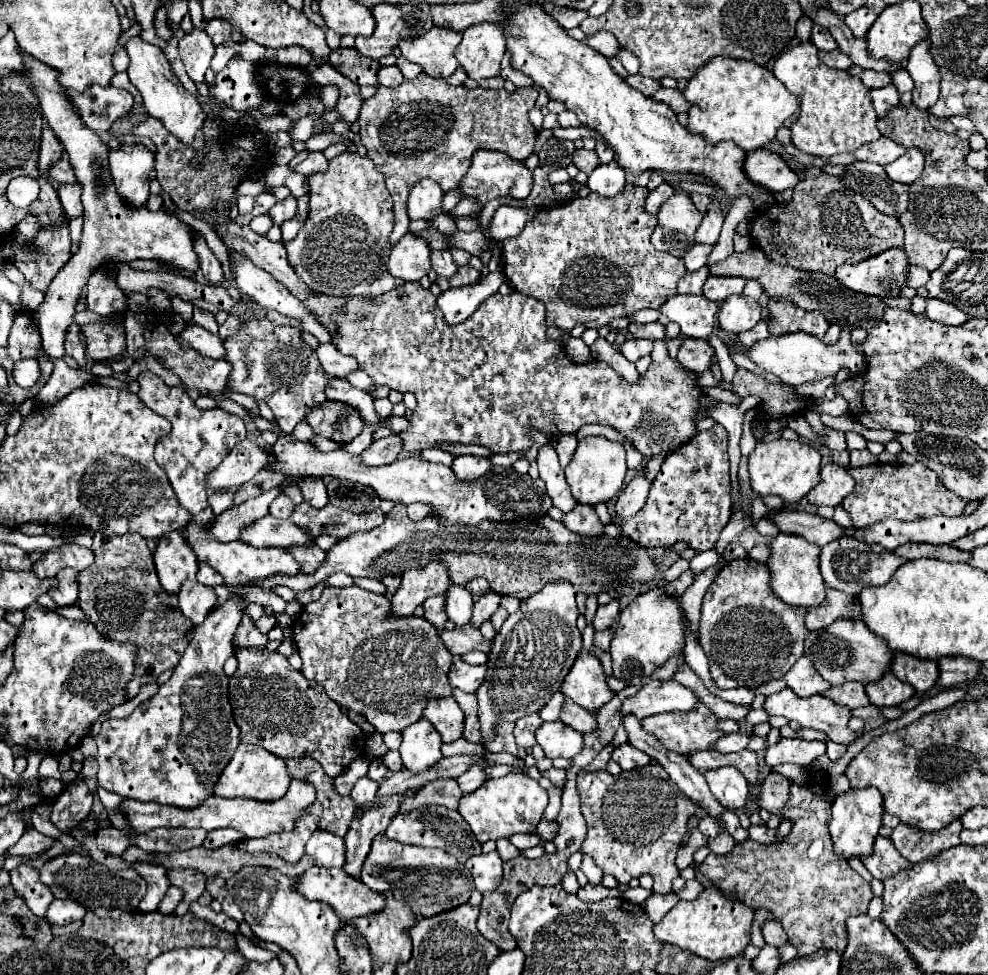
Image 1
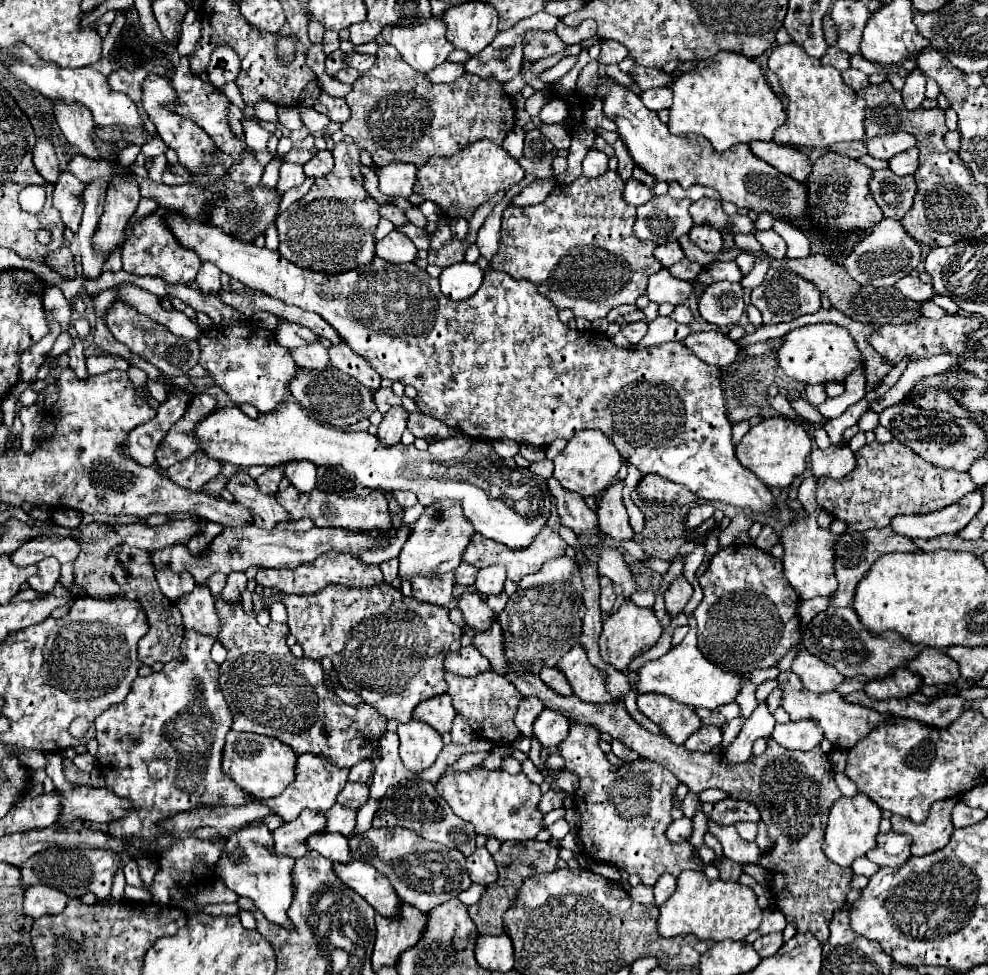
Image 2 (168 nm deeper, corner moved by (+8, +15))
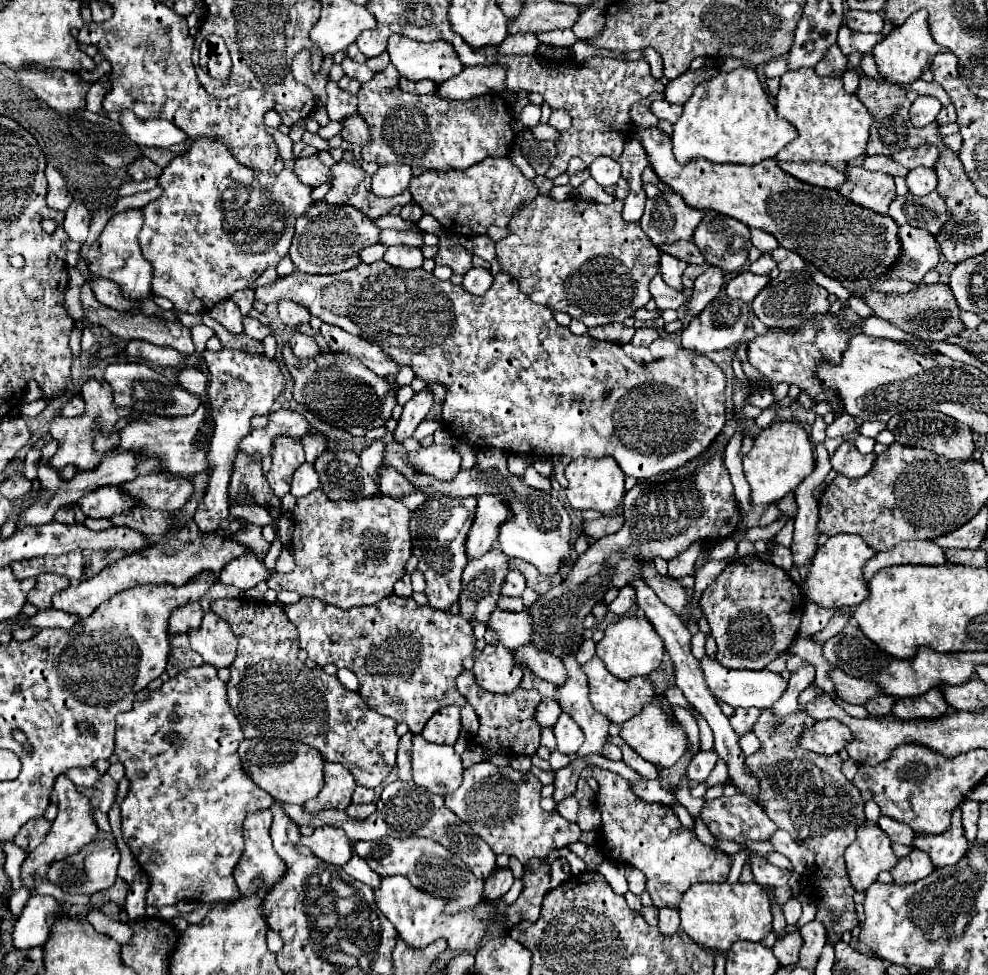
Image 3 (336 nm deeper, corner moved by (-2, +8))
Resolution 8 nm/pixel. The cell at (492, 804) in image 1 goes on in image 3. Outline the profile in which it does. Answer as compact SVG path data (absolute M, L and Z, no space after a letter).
M481 761L463 769L463 783L445 797L445 805L459 819L469 823L495 855L515 855L521 863L527 863L533 857L545 859L581 835L577 823L569 823L561 815L541 809L541 787L533 773L519 773L511 767L501 769L489 761Z

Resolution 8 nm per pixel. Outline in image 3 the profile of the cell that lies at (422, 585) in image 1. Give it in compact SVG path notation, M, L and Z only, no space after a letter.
M481 495L477 499L475 519L465 541L469 561L483 557L491 547L497 545L497 529L505 519L509 519L509 511L495 495Z

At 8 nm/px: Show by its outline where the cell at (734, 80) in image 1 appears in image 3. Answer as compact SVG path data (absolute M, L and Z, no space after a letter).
M739 67L731 73L717 73L715 79L699 83L691 99L683 105L679 121L673 125L673 155L679 163L705 157L713 163L759 163L775 157L787 143L797 137L797 129L781 119L775 105L759 81L757 73L749 67Z

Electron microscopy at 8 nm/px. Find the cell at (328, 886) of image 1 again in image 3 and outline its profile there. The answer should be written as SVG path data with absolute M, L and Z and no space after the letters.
M401 875L381 877L381 885L375 887L373 891L375 891L375 901L379 911L393 923L399 937L411 947L427 947L435 939L443 937L447 939L453 951L477 951L485 935L483 931L485 923L491 923L495 919L487 903L479 903L479 907L471 911L461 911L459 915L447 917L443 915L443 907L445 907L443 899L435 899L433 895L427 895L417 887L411 887L411 883L407 883L407 879L403 879Z

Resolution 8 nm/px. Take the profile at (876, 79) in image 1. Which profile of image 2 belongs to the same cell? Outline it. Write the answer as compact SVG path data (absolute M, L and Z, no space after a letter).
M829 46L827 52L825 52L825 56L821 58L821 64L829 64L829 66L837 68L839 72L843 72L843 70L849 68L849 54L843 52L843 50L839 50L837 46Z

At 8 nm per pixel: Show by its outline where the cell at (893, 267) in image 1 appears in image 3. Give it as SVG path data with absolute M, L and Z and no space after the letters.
M911 225L899 227L897 237L901 243L901 253L891 265L891 271L883 273L879 279L907 279L919 283L925 273L939 263L939 245L929 231L915 229Z

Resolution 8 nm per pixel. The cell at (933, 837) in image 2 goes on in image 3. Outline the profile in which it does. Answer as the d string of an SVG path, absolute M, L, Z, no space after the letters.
M955 807L953 817L951 817L951 827L945 833L941 835L917 833L913 837L913 847L925 851L931 857L935 867L957 863L969 849L969 843L961 827L961 809Z

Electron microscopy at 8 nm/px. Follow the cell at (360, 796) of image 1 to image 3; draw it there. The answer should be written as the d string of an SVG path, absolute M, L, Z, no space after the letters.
M351 803L345 811L353 819L367 819L371 813L375 813L375 803L361 803L361 805Z

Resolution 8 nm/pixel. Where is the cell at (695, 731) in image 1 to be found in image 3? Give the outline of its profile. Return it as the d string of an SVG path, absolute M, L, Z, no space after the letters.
M657 693L647 705L643 705L643 711L639 715L635 715L635 719L629 719L627 723L623 723L621 729L621 737L627 741L629 747L633 747L645 761L659 765L663 769L671 767L673 763L677 763L685 751L687 751L687 733L683 731L681 723L677 719L669 721L669 713L663 709L661 701L665 699L665 695Z

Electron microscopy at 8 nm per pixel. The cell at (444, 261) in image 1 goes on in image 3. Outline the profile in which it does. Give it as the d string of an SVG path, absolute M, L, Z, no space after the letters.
M385 229L385 231L381 231L379 241L385 243L385 245L415 245L415 247L423 247L423 237L421 237L421 233L415 233L415 231Z

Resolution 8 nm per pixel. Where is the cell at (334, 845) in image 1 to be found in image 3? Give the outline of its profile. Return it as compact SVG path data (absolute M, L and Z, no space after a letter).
M353 853L353 857L343 865L343 871L347 875L351 875L353 879L359 879L359 881L367 883L369 887L379 885L379 875L375 875L375 871L371 871L371 867L357 853Z

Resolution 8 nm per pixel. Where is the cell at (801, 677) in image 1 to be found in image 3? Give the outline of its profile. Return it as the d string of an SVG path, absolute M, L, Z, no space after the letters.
M831 669L829 673L833 685L835 685L835 693L841 701L845 703L853 703L853 705L863 705L867 699L881 695L879 687L875 687L875 683L867 683L867 681L859 681L839 669Z

